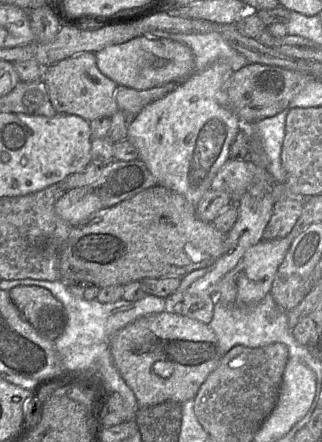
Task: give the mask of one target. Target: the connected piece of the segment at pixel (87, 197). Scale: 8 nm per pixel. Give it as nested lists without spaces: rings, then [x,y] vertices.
[[[90,186],[76,187],[65,192],[55,203],[55,211],[70,226],[76,226],[92,213],[104,208]]]

